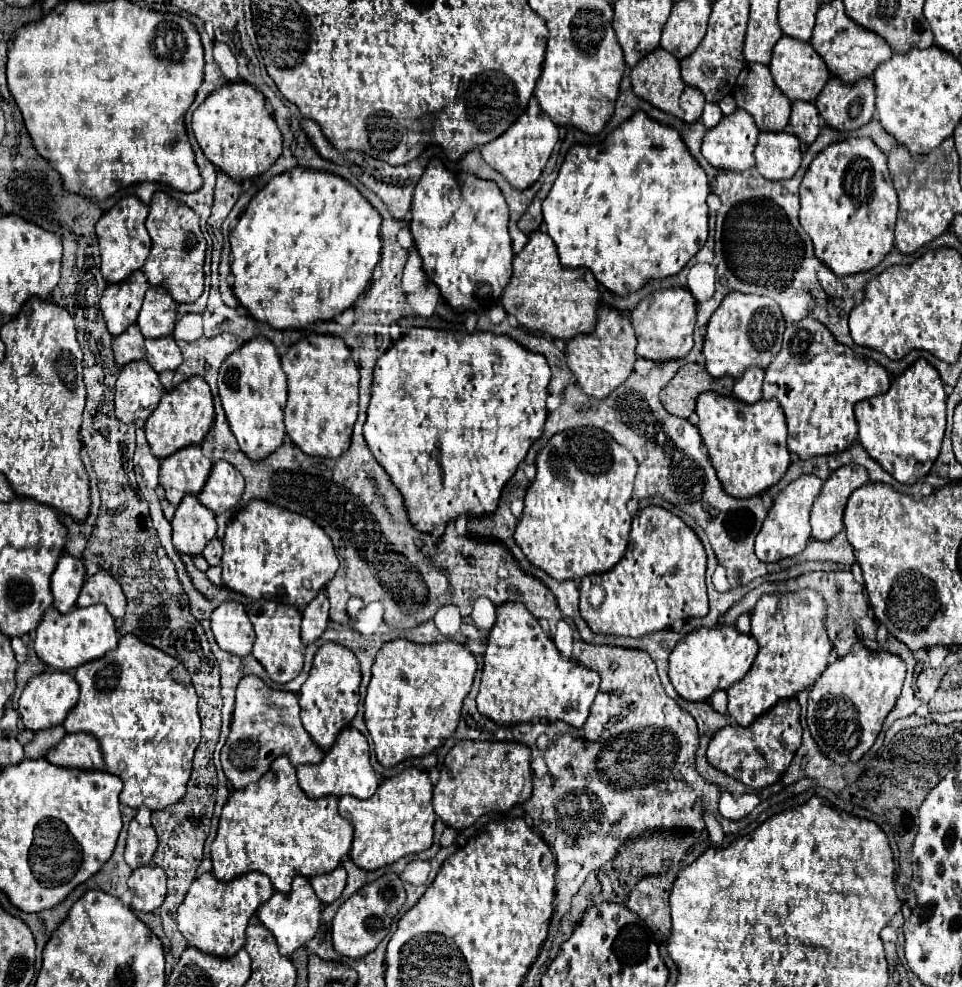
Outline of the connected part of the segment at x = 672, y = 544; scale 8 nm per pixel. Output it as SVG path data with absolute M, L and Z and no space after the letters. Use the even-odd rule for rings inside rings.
M647 507L633 517L629 545L623 559L609 571L599 575L587 575L581 581L581 617L593 633L603 635L623 635L623 637L645 637L659 629L669 629L677 619L705 617L707 615L707 587L705 587L705 549L691 527L687 527L677 515L665 511L663 507ZM593 587L605 591L605 599L593 607L589 603L589 591Z

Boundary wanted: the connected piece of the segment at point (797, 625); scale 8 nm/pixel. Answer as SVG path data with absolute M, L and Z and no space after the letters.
M805 589L787 595L763 595L751 611L751 635L759 643L759 653L749 673L735 683L729 695L729 715L743 727L767 713L781 699L793 699L805 687L811 687L827 669L831 641L823 627L827 613L825 601L817 591Z

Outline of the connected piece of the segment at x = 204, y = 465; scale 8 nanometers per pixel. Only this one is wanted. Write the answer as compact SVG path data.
M199 445L185 447L161 461L159 483L165 489L165 499L171 505L179 505L185 495L197 495L209 473L213 461L203 455Z

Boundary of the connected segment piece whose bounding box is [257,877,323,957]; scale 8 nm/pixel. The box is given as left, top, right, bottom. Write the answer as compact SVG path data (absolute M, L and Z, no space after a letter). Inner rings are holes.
M295 877L291 891L289 893L279 893L279 891L273 893L273 897L257 909L257 917L275 935L279 953L283 957L289 957L295 949L299 949L311 937L315 937L315 933L319 929L321 909L323 909L323 905L321 905L319 897L315 895L315 891L311 889L309 879L307 877Z

